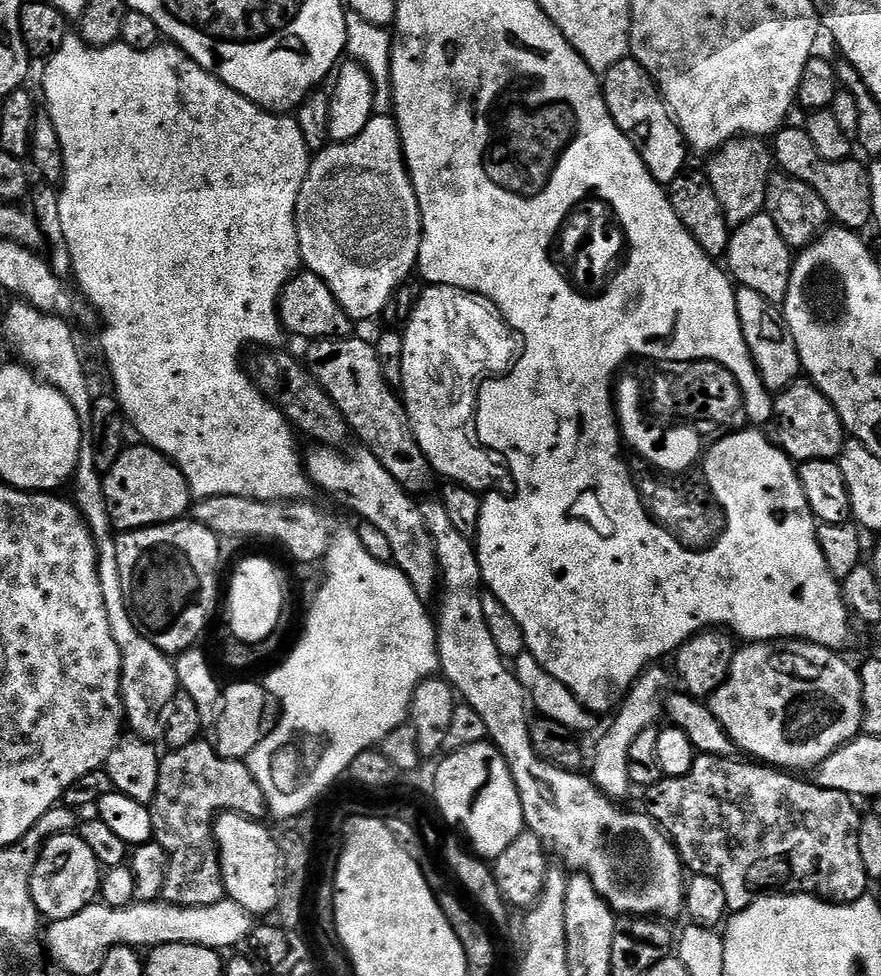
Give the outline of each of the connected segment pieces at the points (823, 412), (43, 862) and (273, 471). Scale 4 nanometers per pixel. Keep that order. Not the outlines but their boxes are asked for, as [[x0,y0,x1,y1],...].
[[772,378,846,462],[30,831,102,921],[44,34,310,502]]

